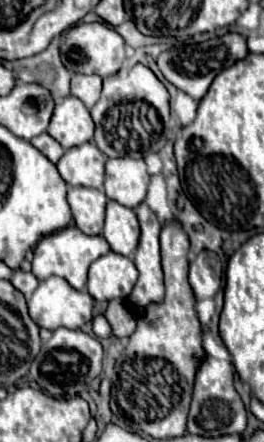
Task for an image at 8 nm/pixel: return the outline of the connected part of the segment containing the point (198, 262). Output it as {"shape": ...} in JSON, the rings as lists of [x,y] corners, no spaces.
{"shape":[[[202,251],[190,263],[190,285],[196,299],[214,297],[222,283],[222,263],[216,253]]]}

